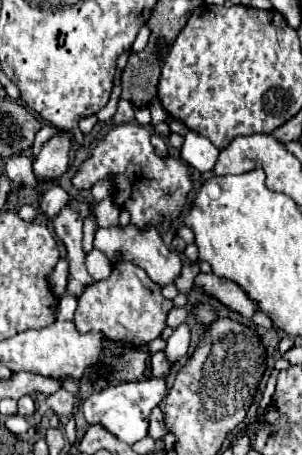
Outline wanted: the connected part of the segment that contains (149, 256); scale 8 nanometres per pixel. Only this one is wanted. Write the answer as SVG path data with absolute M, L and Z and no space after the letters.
M128 225L124 229L118 229L118 227L98 229L96 231L96 237L94 237L94 243L96 243L96 249L102 251L112 263L116 263L118 261L116 255L122 253L122 259L124 261L128 259L134 265L142 267L148 273L148 277L154 283L158 283L160 287L168 285L168 283L174 283L180 277L180 271L182 271L182 259L180 259L180 255L164 245L164 241L158 235L158 229L154 229L154 227L150 227L146 231L140 231L134 225Z

